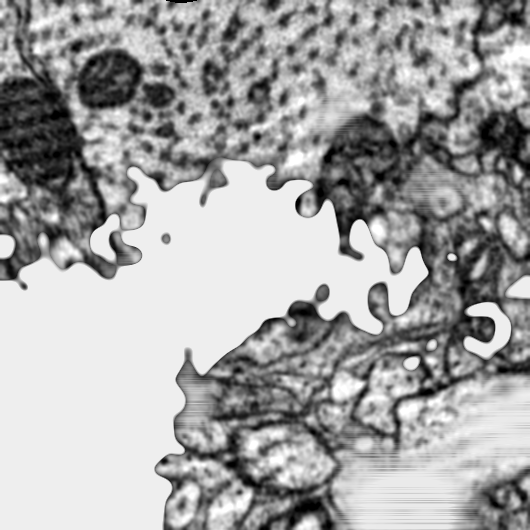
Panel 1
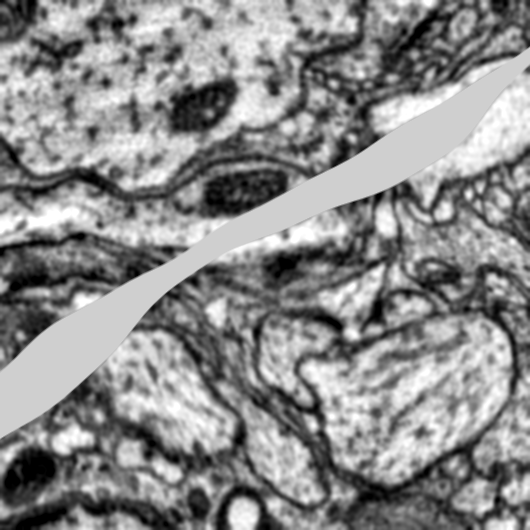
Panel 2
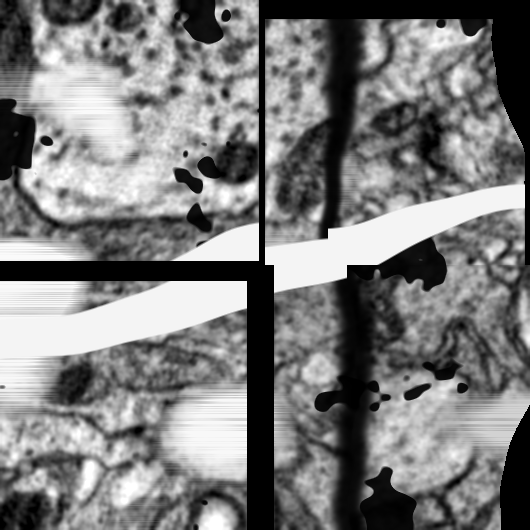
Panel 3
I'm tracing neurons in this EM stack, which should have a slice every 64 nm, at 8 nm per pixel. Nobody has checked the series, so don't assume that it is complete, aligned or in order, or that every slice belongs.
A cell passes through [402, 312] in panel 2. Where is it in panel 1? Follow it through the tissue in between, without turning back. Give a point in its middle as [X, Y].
[463, 362]

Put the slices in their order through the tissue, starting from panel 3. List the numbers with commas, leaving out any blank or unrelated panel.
3, 1, 2

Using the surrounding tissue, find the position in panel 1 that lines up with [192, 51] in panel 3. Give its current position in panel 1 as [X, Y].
[226, 106]

